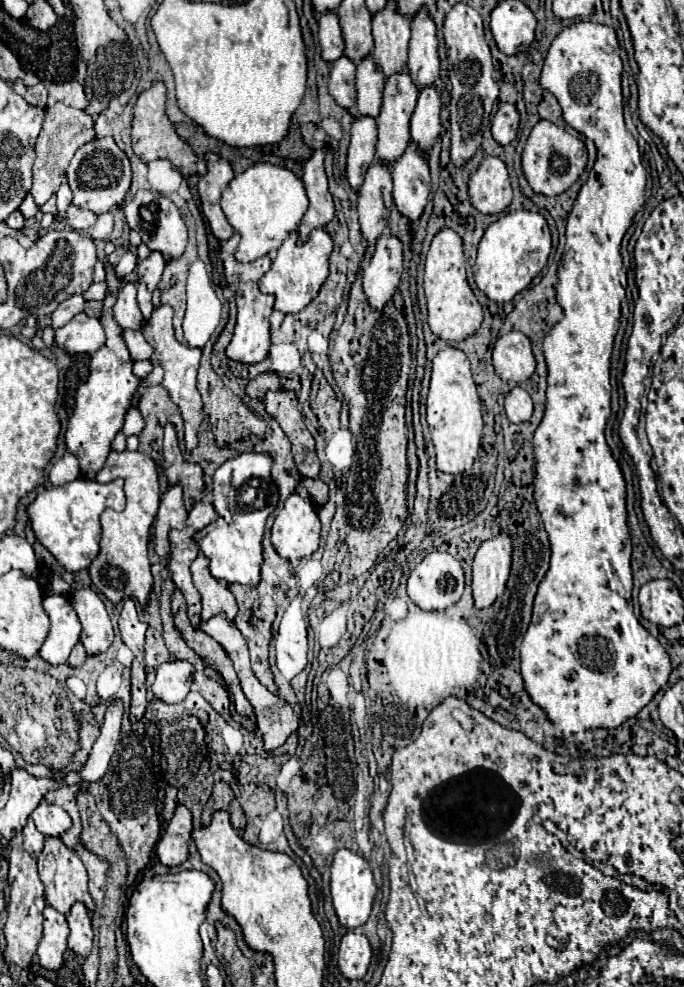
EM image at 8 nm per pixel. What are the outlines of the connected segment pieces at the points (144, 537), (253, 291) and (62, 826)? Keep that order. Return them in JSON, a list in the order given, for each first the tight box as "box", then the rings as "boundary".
[{"box":[88,452,160,608],"boundary":[[[110,452],[104,468],[96,474],[98,482],[112,480],[112,468],[118,468],[118,476],[124,478],[124,492],[126,492],[126,508],[122,512],[104,510],[100,516],[102,522],[102,542],[100,554],[88,568],[94,586],[114,604],[122,602],[124,598],[132,598],[140,602],[142,608],[148,604],[148,596],[154,586],[154,578],[150,572],[148,560],[148,542],[150,542],[150,528],[154,524],[158,504],[160,504],[160,482],[158,470],[152,458],[142,452]]]},{"box":[220,232,274,364],"boundary":[[[234,232],[234,236],[228,242],[224,242],[222,248],[220,248],[220,258],[224,262],[224,276],[226,276],[226,282],[228,282],[230,290],[236,296],[236,306],[238,306],[238,320],[236,320],[236,328],[234,328],[234,338],[228,344],[226,354],[228,354],[228,358],[238,360],[238,362],[258,364],[270,352],[270,322],[268,322],[268,316],[272,314],[274,298],[268,296],[268,294],[262,294],[258,290],[258,280],[270,268],[270,258],[262,256],[262,258],[258,258],[254,262],[242,264],[242,262],[238,262],[234,258],[238,242],[240,242],[240,234]]]},{"box":[32,800,72,836],"boundary":[[[42,800],[32,812],[32,820],[44,836],[60,836],[72,828],[70,814],[56,804],[48,804],[46,800]]]}]

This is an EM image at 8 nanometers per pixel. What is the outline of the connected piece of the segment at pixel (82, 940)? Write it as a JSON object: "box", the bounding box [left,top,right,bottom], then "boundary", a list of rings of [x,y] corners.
{"box":[66,902,92,956],"boundary":[[[76,902],[72,910],[66,914],[68,926],[70,926],[70,936],[68,936],[68,948],[76,952],[78,956],[88,956],[92,950],[92,924],[90,924],[90,914],[82,902]]]}

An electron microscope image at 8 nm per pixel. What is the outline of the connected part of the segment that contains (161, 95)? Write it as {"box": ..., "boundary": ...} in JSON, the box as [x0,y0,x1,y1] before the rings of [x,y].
{"box":[132,82,198,176],"boundary":[[[154,82],[150,90],[144,90],[138,96],[138,102],[134,106],[134,122],[132,122],[132,148],[134,154],[142,162],[152,162],[156,158],[168,158],[184,176],[190,176],[196,172],[198,156],[194,150],[176,134],[174,124],[168,120],[166,114],[166,86],[164,82]]]}

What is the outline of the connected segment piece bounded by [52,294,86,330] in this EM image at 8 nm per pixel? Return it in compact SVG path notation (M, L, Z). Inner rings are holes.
M74 294L72 298L64 300L64 302L52 312L52 330L58 330L60 326L68 324L78 312L82 312L82 306L84 306L82 302L86 302L82 294Z

